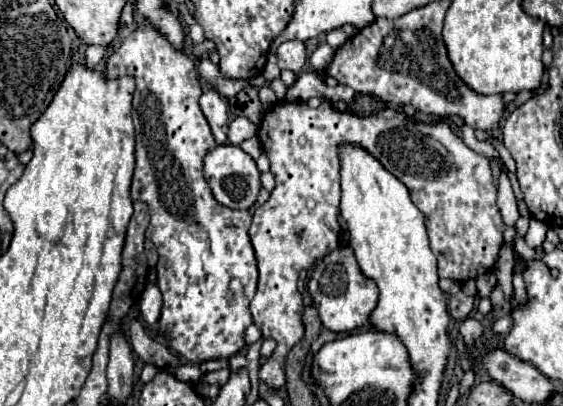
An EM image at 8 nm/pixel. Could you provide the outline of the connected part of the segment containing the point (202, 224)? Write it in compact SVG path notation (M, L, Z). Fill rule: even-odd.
M141 24L107 58L105 78L113 80L119 76L135 78L133 124L137 164L131 184L131 200L147 202L151 212L151 222L145 236L155 244L159 252L157 286L163 294L163 312L157 322L159 332L167 340L171 350L191 362L231 358L245 348L243 332L249 324L253 324L249 302L257 290L257 260L247 234L247 228L251 226L251 214L247 210L221 206L213 198L203 178L203 158L211 148L217 146L217 142L213 140L207 118L199 106L199 98L203 92L195 62L187 54L173 50L171 44L167 44L167 40L163 40L163 36L155 32L155 28L151 28L149 24ZM233 278L241 280L243 296L231 294L229 282Z

